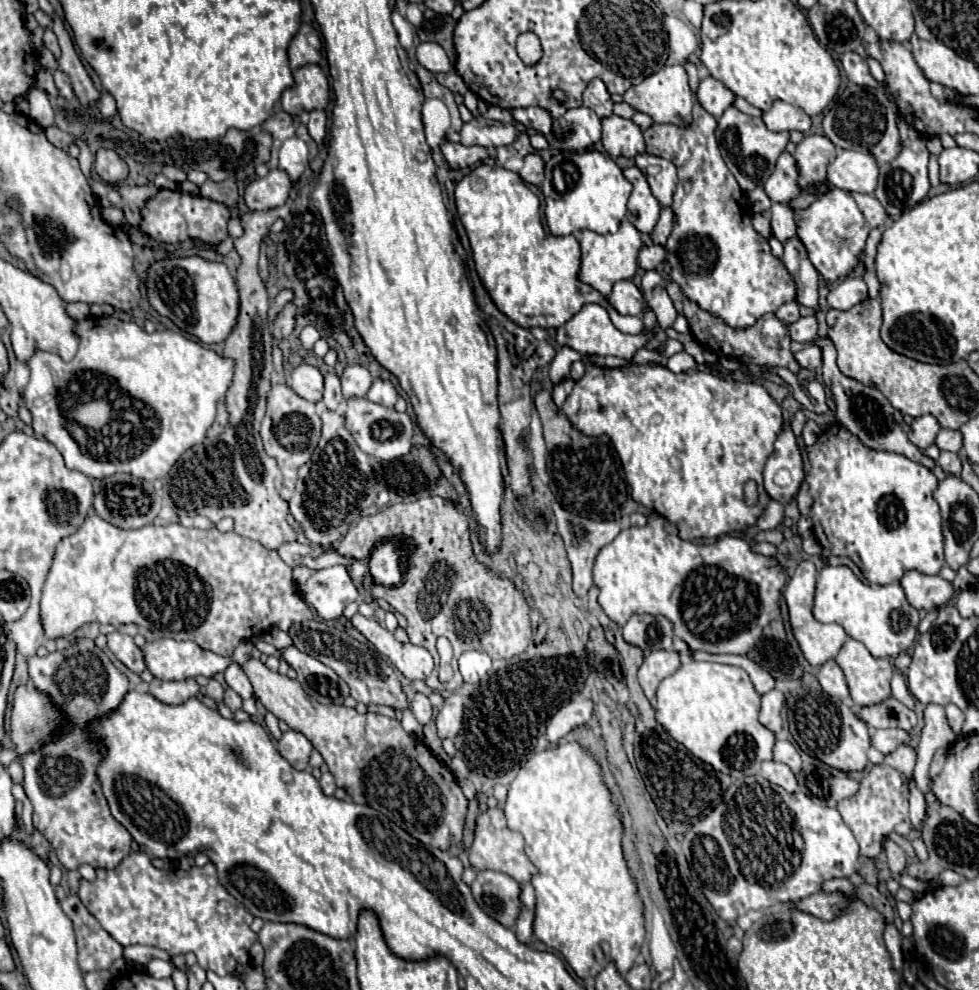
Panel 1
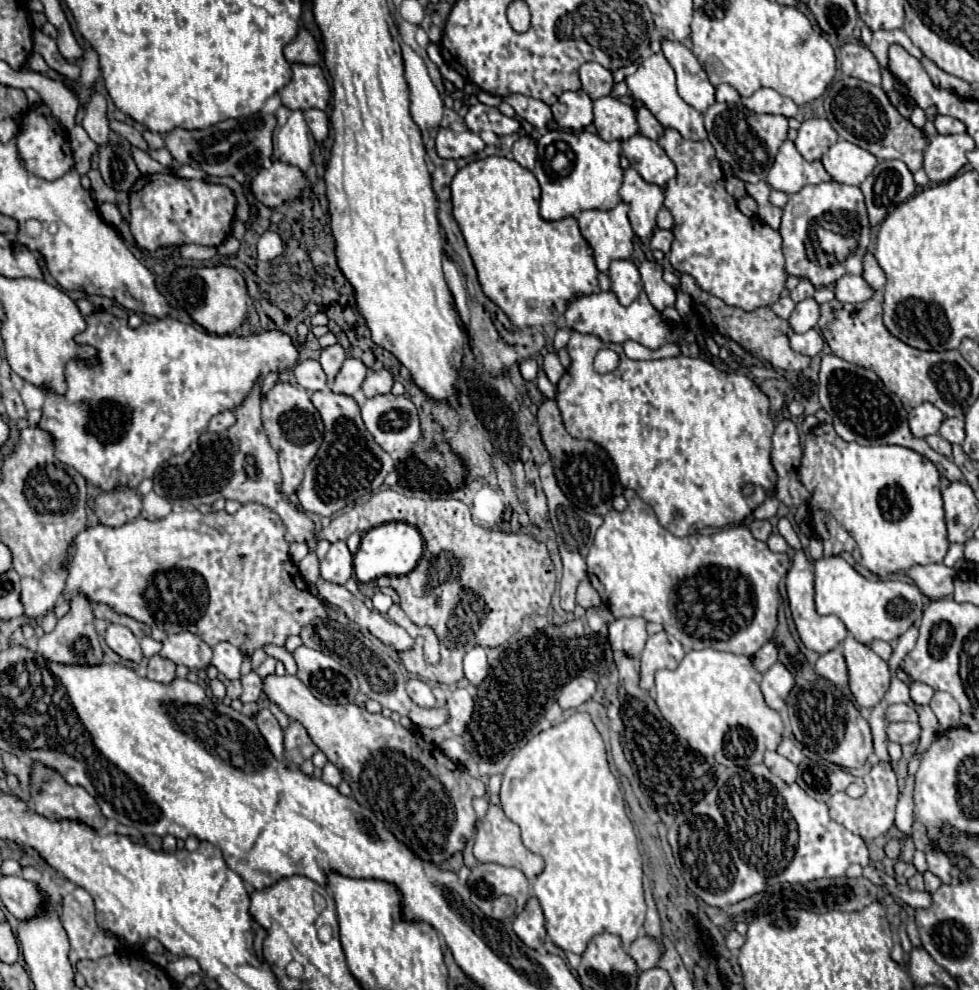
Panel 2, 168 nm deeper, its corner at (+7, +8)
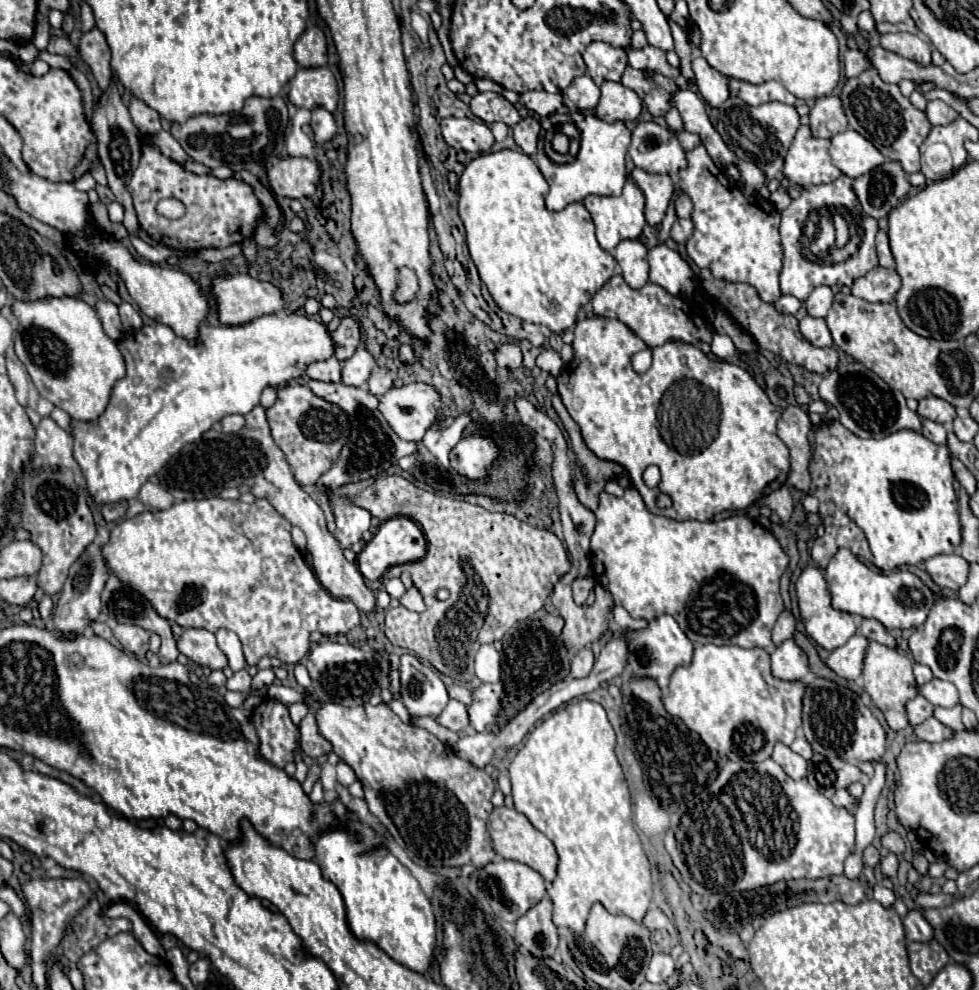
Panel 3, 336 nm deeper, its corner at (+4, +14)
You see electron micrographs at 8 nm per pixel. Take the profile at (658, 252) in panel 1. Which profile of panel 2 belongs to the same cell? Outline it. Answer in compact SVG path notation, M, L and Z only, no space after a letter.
M655 230L653 232L653 238L651 238L651 242L649 242L649 248L651 250L661 250L661 252L669 252L669 248L671 248L671 242L673 242L673 232L671 230Z

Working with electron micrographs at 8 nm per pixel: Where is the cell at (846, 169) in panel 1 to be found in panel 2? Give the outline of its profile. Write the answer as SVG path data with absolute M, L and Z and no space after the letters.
M839 140L829 148L829 152L823 156L823 166L831 174L833 180L841 184L853 184L859 186L875 168L877 158L845 140Z

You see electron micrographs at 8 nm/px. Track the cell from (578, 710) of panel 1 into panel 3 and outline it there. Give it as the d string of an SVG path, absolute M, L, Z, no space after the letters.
M582 648L582 650L574 656L574 660L572 660L570 676L572 676L572 678L584 678L584 676L590 674L592 666L594 666L594 654L592 654L592 650L590 650L590 648Z

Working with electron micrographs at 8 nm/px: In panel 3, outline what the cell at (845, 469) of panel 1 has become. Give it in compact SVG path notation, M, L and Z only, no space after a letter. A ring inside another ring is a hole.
M838 420L822 424L814 436L816 436L816 446L814 446L812 462L810 462L810 476L812 476L810 494L819 500L820 518L826 528L826 534L820 538L820 542L818 540L814 542L816 552L820 546L818 560L816 560L816 552L812 550L812 560L816 566L824 564L822 568L826 568L828 560L836 554L838 548L848 548L866 560L870 560L872 556L874 566L878 566L884 572L890 572L898 566L918 564L938 554L952 554L960 546L962 526L960 526L960 516L958 516L958 498L952 486L954 472L950 464L948 446L934 444L926 440L920 432L906 430L906 428L890 436L884 436L880 440L860 438L860 436L854 436L850 430L846 430ZM848 508L856 508L856 512L848 516Z

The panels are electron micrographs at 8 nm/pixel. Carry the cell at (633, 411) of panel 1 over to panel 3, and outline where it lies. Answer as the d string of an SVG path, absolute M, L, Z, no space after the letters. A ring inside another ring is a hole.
M600 316L584 318L576 324L572 346L574 360L566 364L556 378L560 398L580 426L588 448L598 458L618 462L628 470L652 514L674 520L710 520L722 510L744 510L764 494L784 486L790 470L790 454L776 434L776 422L782 416L782 408L774 406L756 380L740 366L712 360L700 348L684 340L670 340L654 348L652 366L644 374L636 374L628 362L628 354L644 350L646 344L620 320ZM648 466L660 468L662 478L656 488L648 488L642 480L642 472ZM658 492L672 498L670 508L656 508Z

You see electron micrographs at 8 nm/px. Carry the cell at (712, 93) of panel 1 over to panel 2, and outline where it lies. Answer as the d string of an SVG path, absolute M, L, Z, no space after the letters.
M663 42L663 54L677 74L677 90L687 104L699 112L705 112L715 104L715 86L709 82L705 70L689 48L677 42Z

